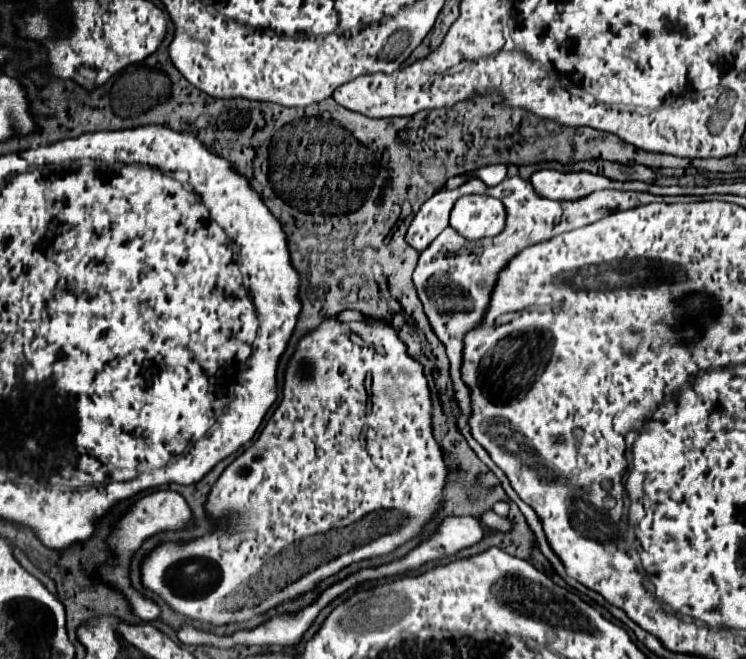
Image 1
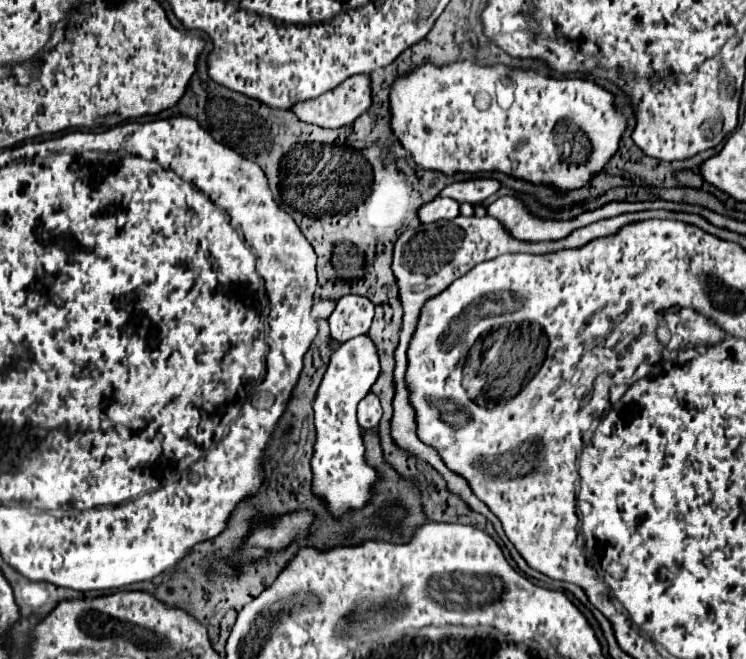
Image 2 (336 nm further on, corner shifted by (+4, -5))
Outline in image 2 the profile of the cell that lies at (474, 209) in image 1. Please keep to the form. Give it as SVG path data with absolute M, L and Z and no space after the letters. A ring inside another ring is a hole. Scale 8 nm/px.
M434 198L420 208L422 224L430 224L434 220L454 220L456 216L460 216L460 204L452 198Z

